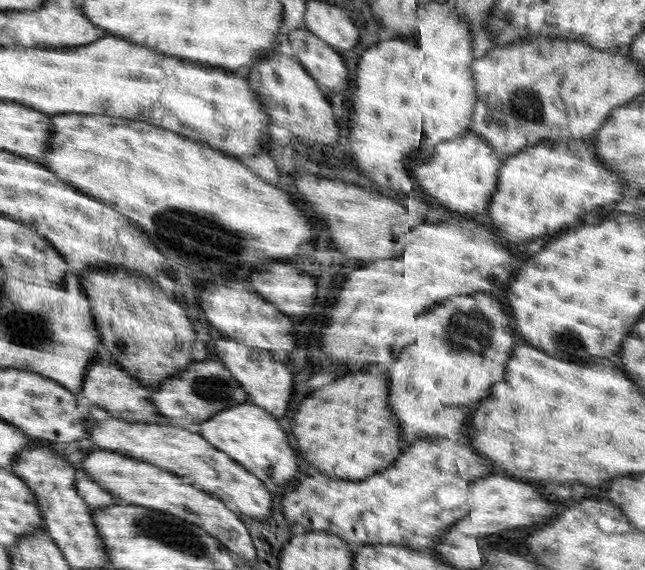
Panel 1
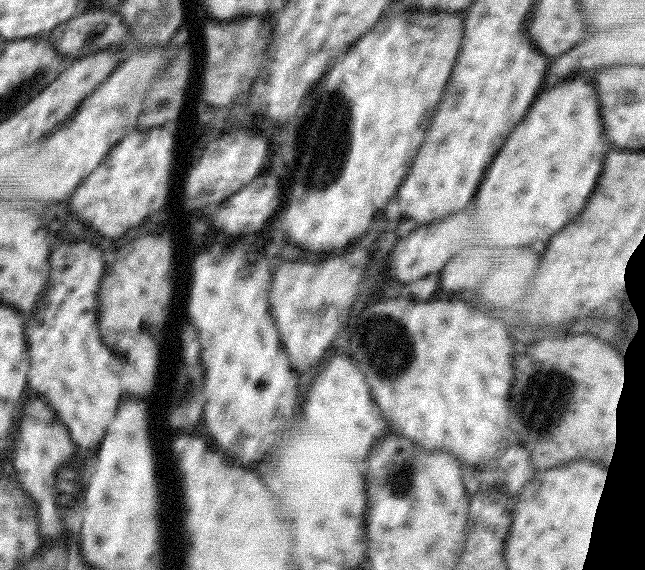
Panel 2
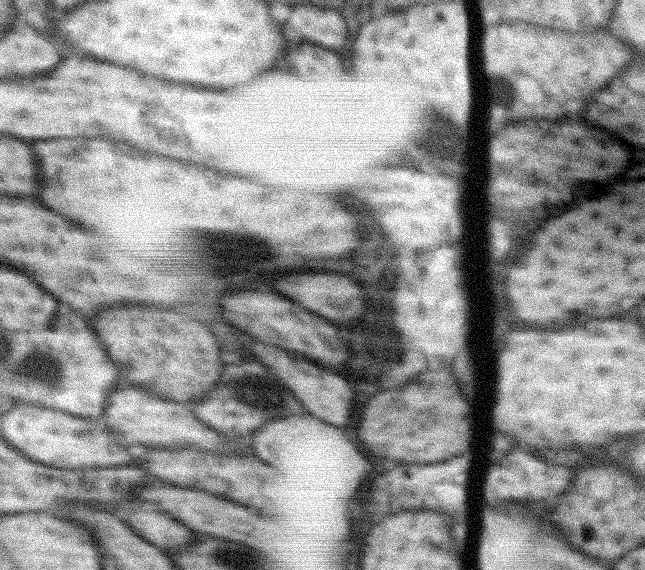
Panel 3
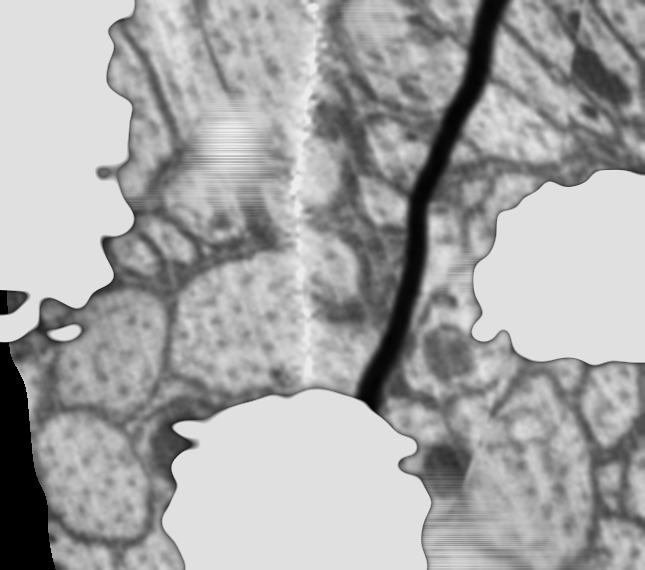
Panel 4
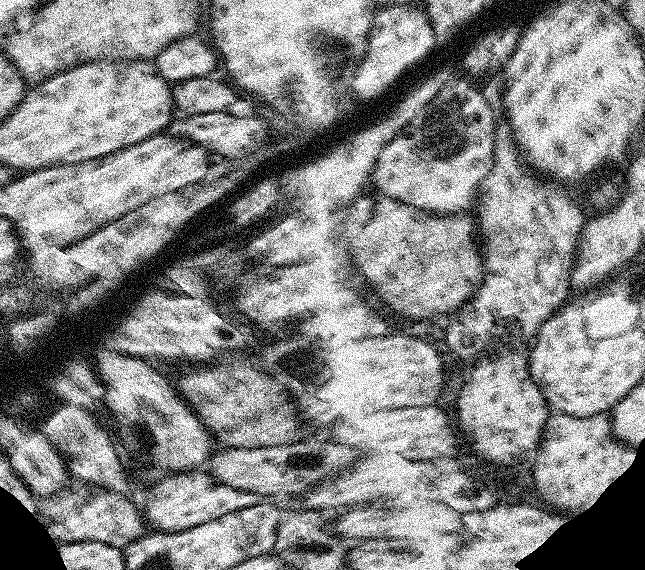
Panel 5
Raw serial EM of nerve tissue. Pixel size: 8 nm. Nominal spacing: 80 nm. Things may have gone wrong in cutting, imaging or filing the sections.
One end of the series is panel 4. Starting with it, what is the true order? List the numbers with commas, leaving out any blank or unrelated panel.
4, 1, 3, 2, 5

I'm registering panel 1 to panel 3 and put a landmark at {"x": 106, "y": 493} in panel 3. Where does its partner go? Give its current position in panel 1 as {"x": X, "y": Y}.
{"x": 74, "y": 462}

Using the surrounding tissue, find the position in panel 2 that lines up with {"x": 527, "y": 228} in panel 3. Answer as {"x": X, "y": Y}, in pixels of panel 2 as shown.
{"x": 250, "y": 450}

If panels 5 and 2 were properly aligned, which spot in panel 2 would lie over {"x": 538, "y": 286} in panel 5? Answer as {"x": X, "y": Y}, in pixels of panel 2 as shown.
{"x": 60, "y": 383}

